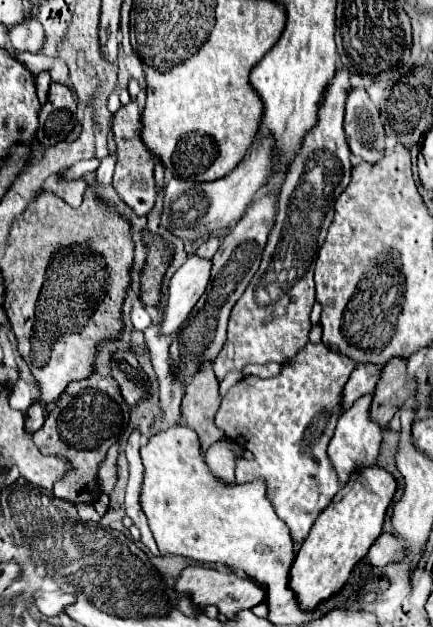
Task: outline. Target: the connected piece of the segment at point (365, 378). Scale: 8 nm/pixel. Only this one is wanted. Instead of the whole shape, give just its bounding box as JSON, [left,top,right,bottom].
[339,364,381,412]

